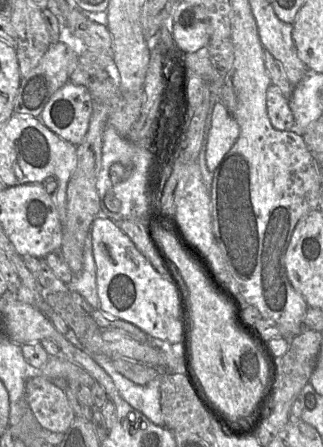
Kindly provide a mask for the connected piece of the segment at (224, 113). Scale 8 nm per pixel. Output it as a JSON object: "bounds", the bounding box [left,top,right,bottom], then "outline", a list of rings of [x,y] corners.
{"bounds":[206,101,240,172],"outline":[[[218,101],[212,112],[206,146],[206,163],[214,172],[240,134],[240,127],[224,104]]]}

